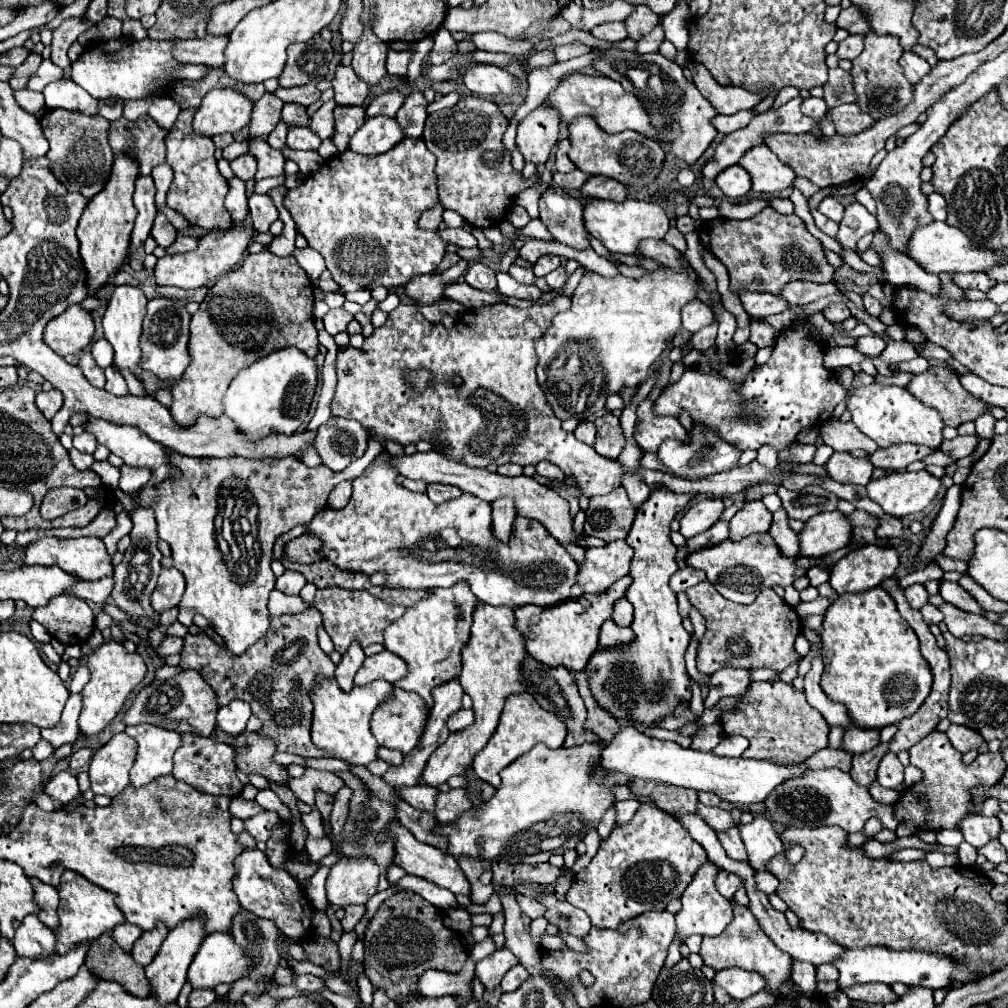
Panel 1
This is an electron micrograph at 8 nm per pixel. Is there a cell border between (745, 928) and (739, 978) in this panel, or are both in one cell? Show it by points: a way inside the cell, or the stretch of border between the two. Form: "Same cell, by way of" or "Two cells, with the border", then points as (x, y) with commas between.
Two cells, with the border (716, 972), (722, 971), (723, 969), (728, 969), (729, 967), (742, 967), (743, 969), (748, 969), (760, 973), (767, 980), (767, 984), (764, 990)

